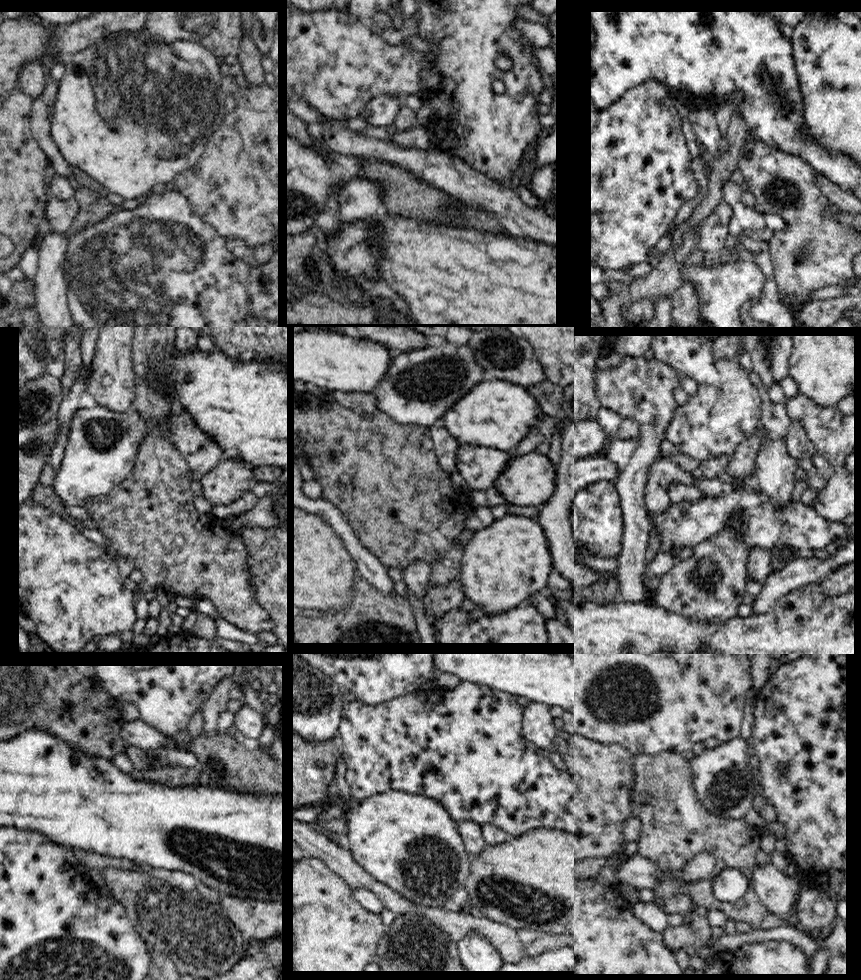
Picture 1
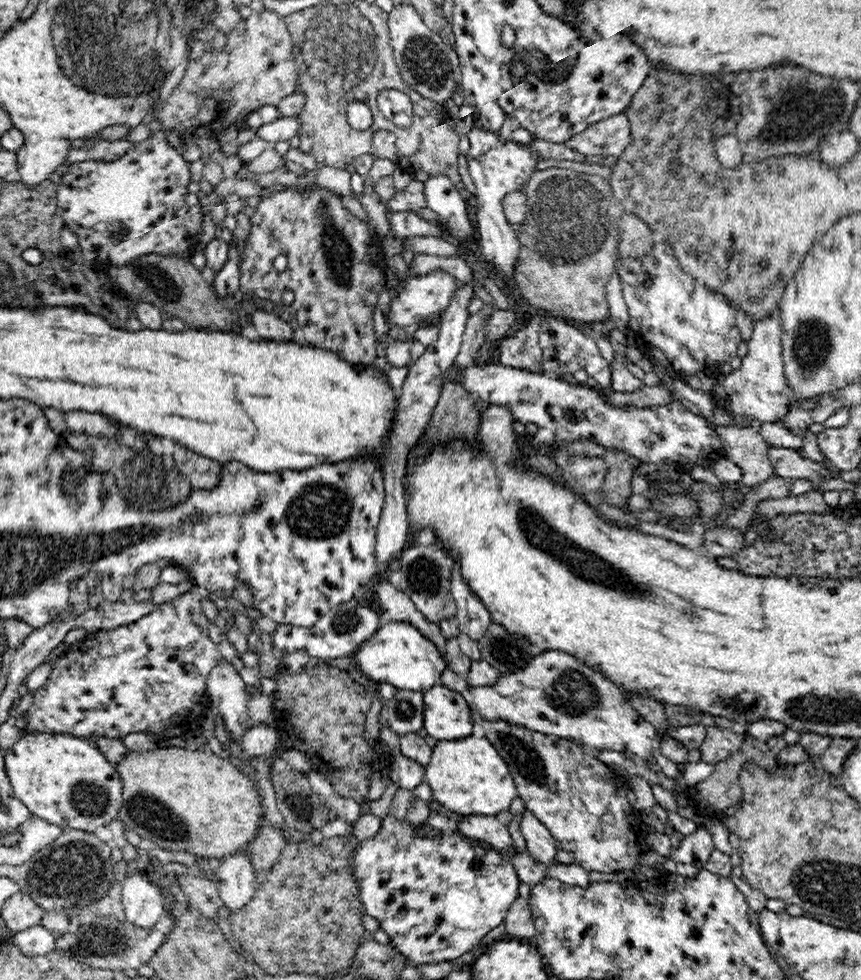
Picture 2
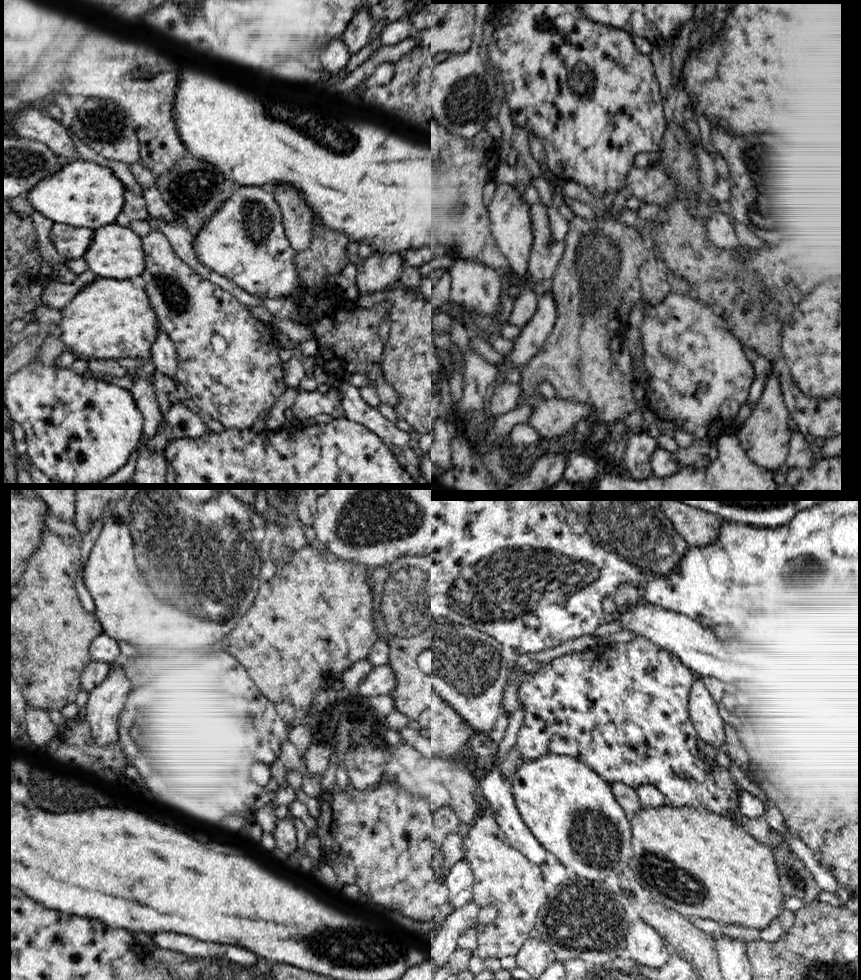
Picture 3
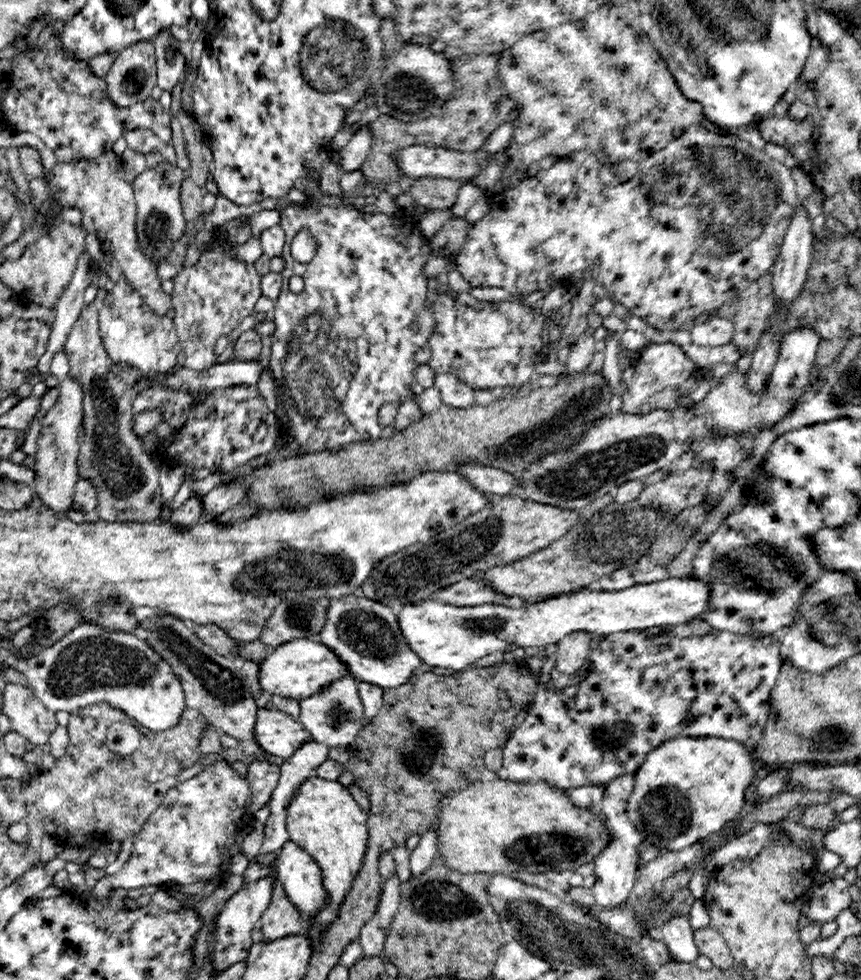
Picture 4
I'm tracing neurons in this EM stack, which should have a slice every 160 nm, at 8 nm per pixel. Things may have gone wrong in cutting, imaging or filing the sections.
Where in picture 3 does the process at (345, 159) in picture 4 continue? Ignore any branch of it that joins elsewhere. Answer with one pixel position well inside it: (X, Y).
(510, 216)

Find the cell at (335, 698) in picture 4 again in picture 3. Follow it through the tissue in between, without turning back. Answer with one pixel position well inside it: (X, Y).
(72, 242)

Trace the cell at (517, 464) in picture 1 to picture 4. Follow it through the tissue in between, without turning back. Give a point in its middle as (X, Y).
(278, 733)

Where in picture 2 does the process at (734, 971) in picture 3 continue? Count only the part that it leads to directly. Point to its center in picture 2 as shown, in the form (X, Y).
(237, 880)

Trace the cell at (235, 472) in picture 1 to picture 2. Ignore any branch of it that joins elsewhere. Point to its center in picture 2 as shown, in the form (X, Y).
(720, 743)

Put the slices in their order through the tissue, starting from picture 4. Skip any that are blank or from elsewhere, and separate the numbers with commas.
4, 1, 3, 2

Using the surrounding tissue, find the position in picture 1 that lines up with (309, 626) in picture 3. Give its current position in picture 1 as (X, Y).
(267, 171)

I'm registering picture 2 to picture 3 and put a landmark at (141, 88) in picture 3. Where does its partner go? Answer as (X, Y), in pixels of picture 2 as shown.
(460, 544)

